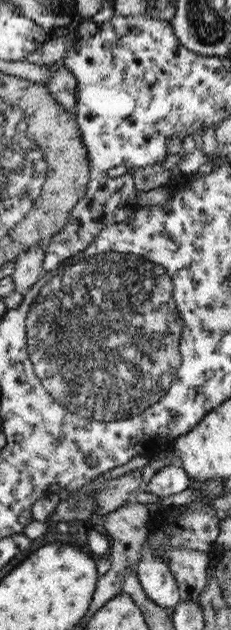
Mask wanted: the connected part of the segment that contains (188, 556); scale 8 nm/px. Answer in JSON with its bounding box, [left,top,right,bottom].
[163,547,209,601]

